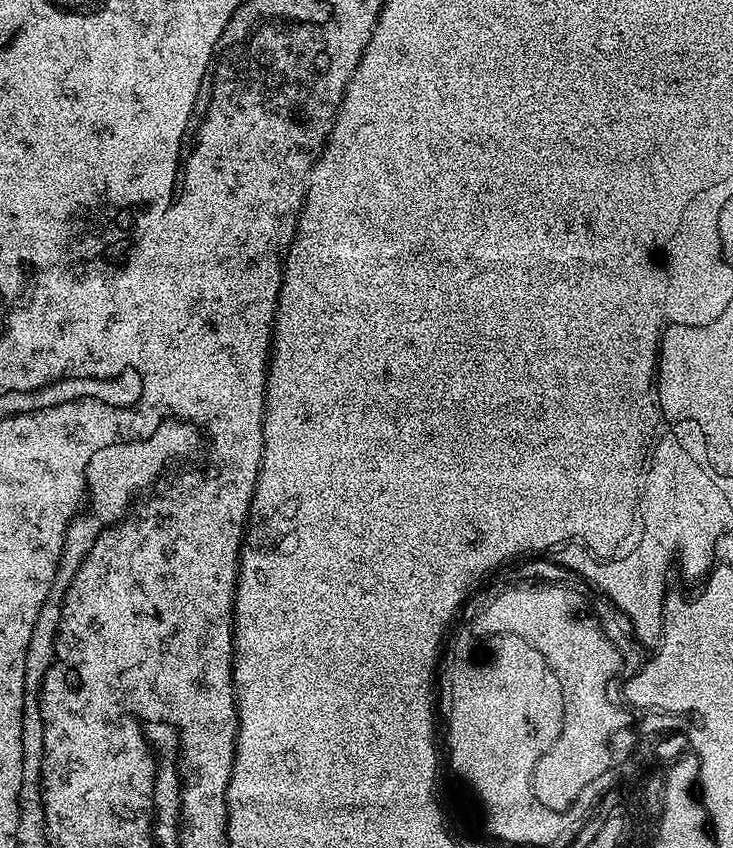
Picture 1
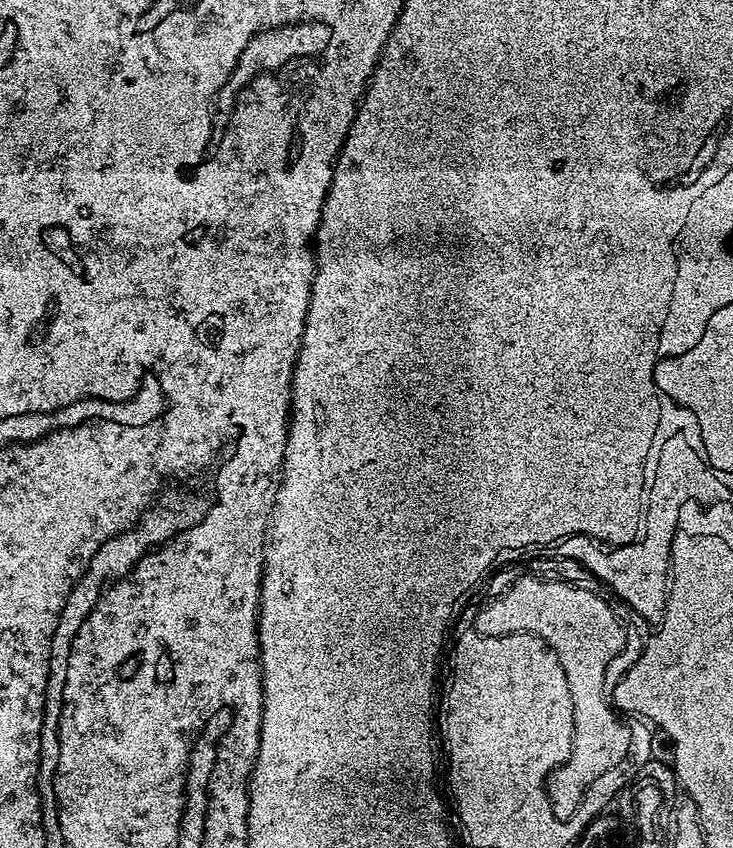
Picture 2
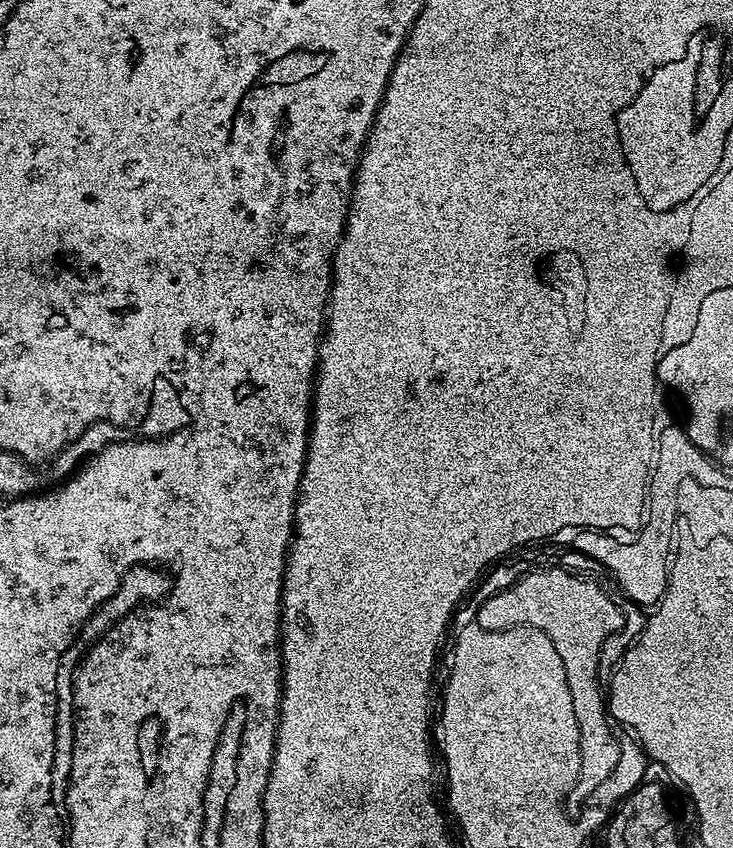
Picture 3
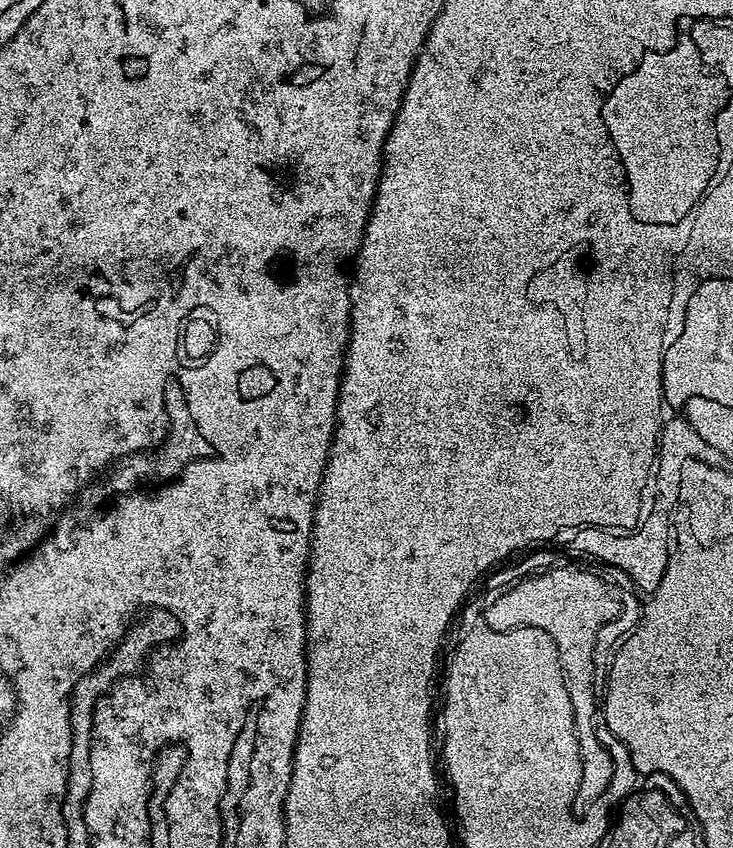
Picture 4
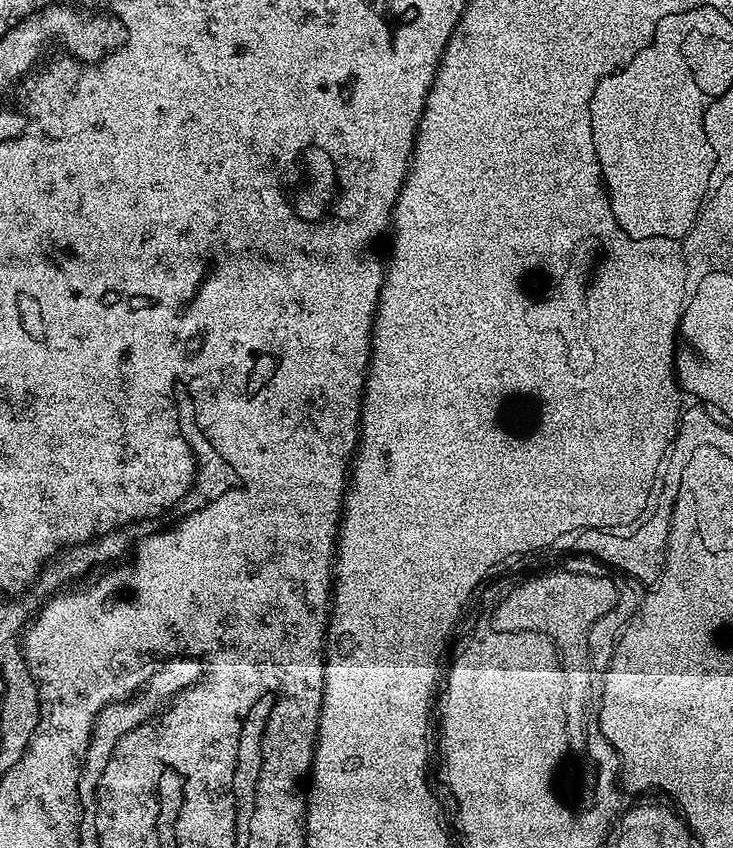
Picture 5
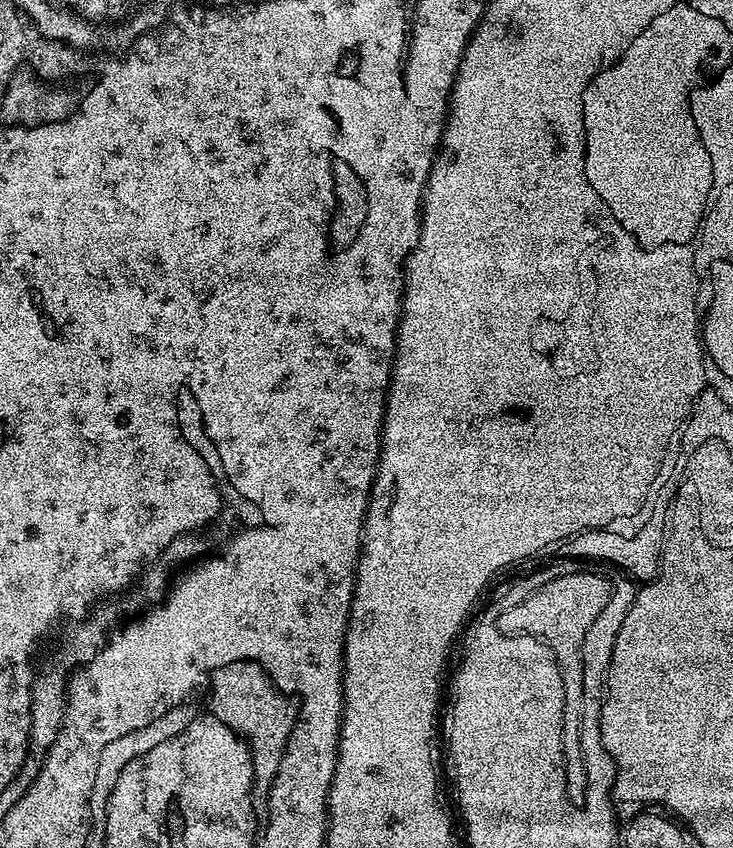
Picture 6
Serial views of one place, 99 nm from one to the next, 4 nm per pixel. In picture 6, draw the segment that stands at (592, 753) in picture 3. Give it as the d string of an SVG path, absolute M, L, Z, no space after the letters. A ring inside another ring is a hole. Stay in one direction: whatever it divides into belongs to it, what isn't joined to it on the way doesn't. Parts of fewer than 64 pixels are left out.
M568 572L565 576L556 576L553 580L546 581L541 588L534 589L525 600L517 599L508 604L509 608L499 609L495 613L504 632L536 632L550 638L556 652L562 654L566 670L572 672L570 676L572 680L566 684L568 686L566 748L570 748L568 734L574 734L576 730L576 700L580 700L580 675L582 675L580 665L582 638L586 638L590 626L599 618L602 610L606 610L611 588L612 582L607 575L604 577L596 572Z

